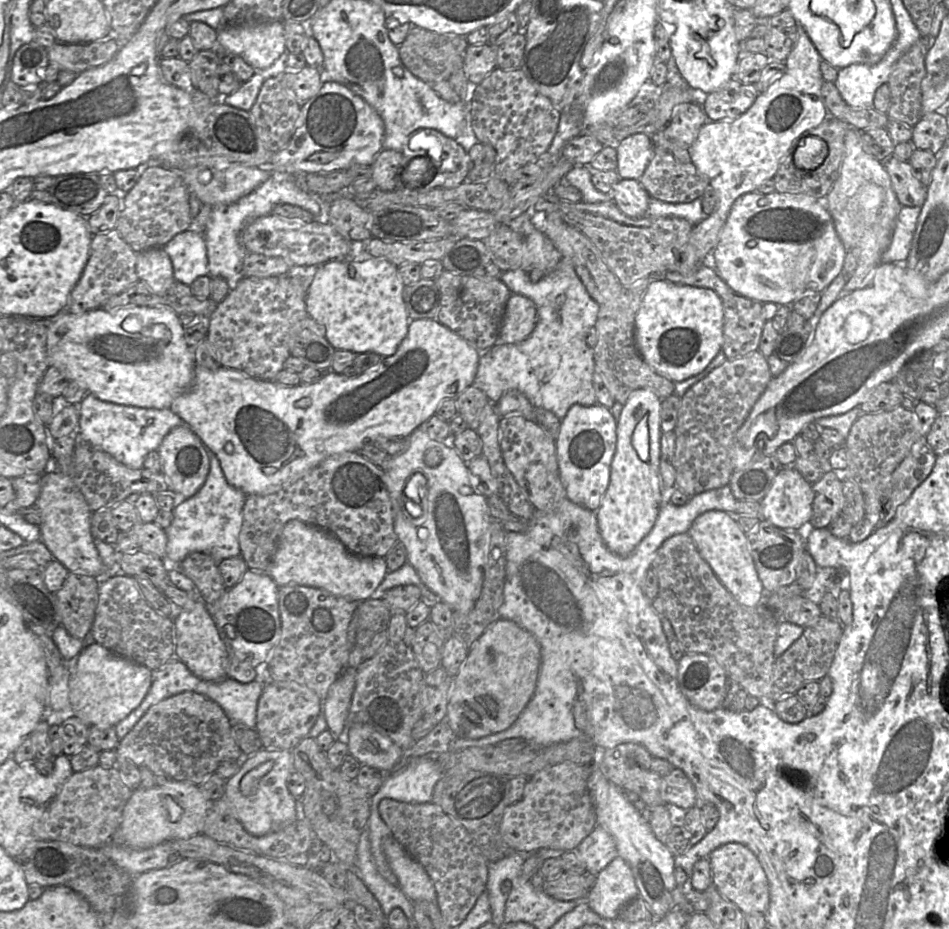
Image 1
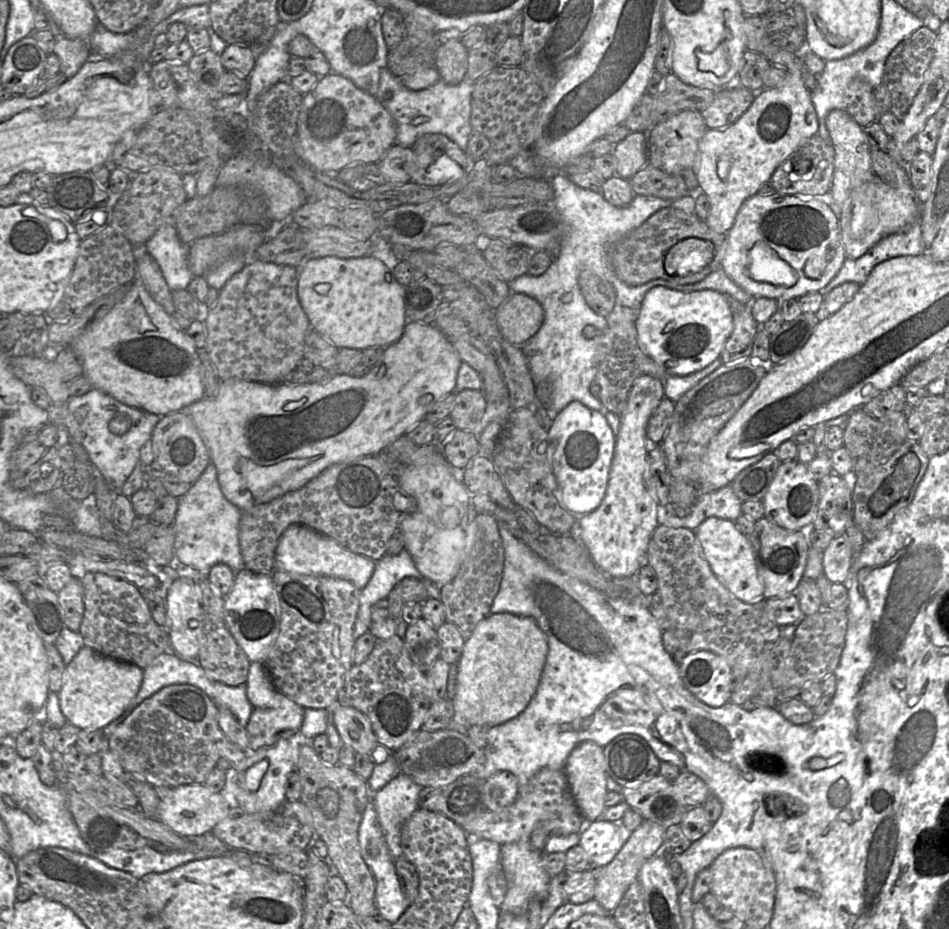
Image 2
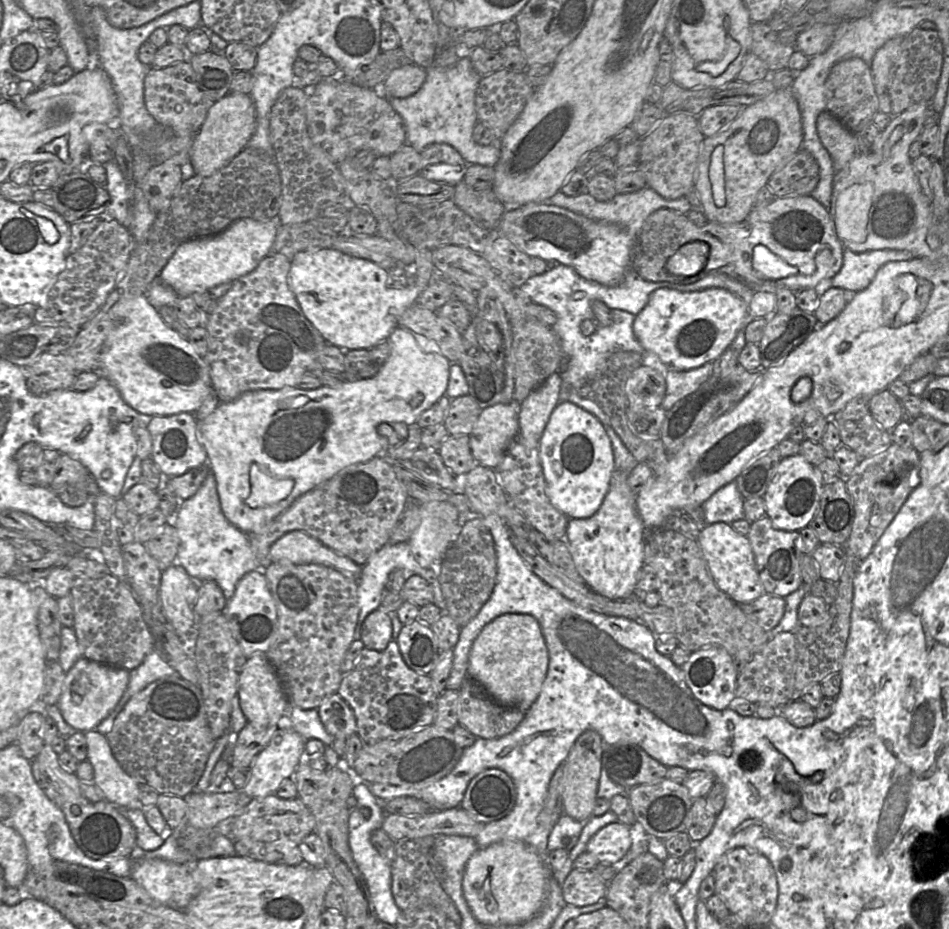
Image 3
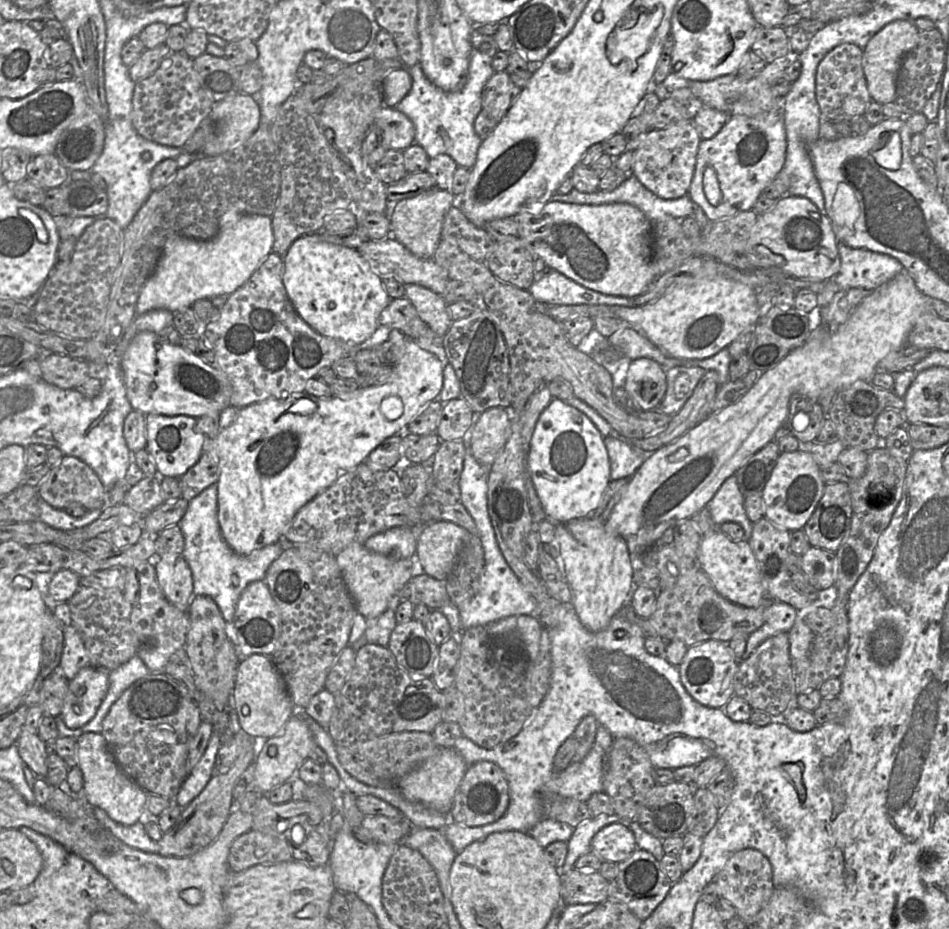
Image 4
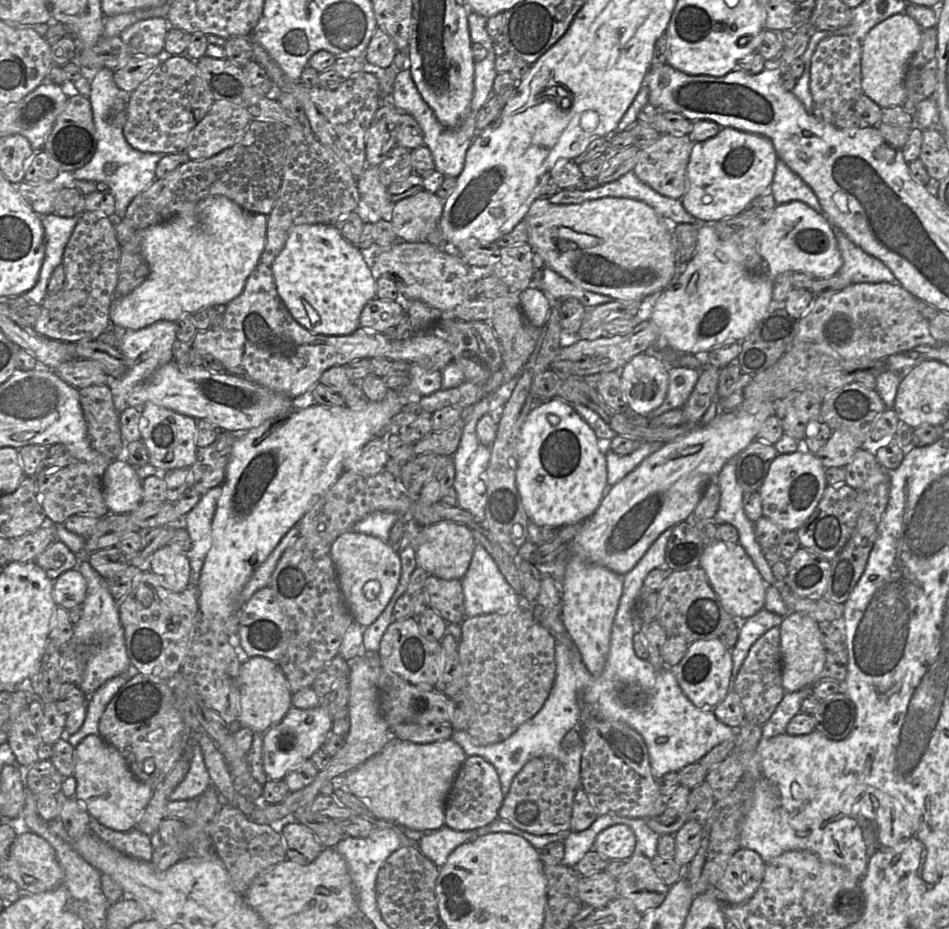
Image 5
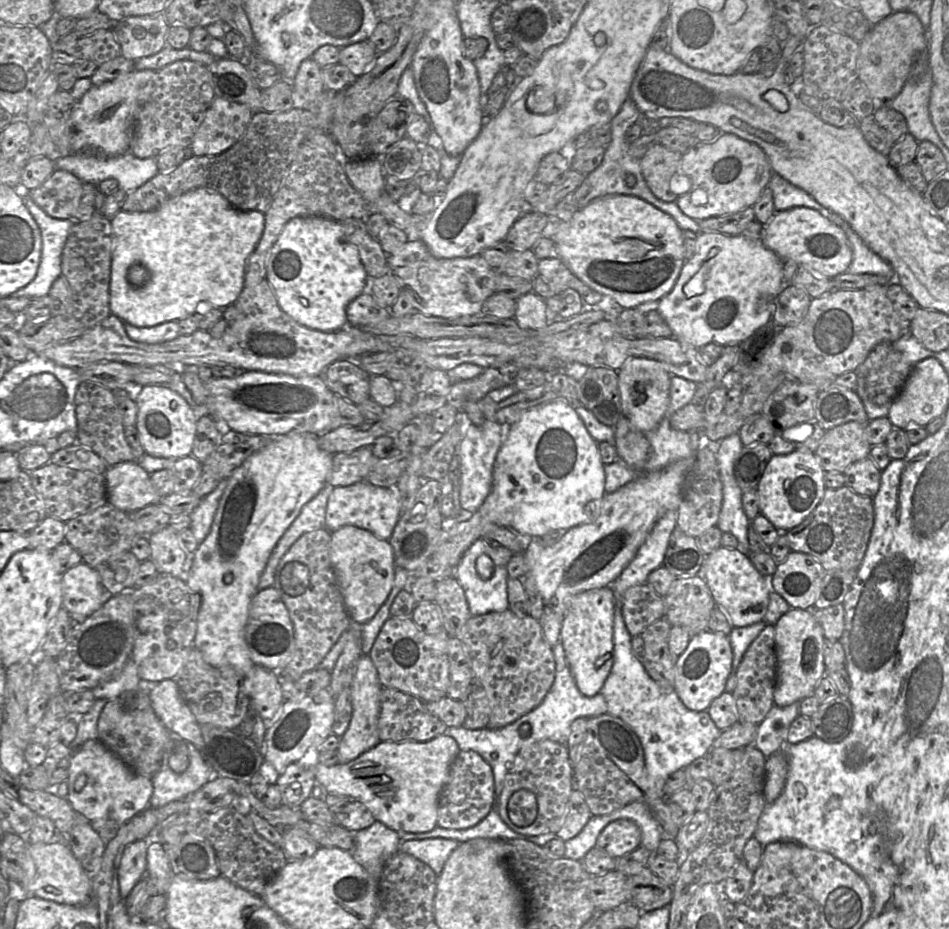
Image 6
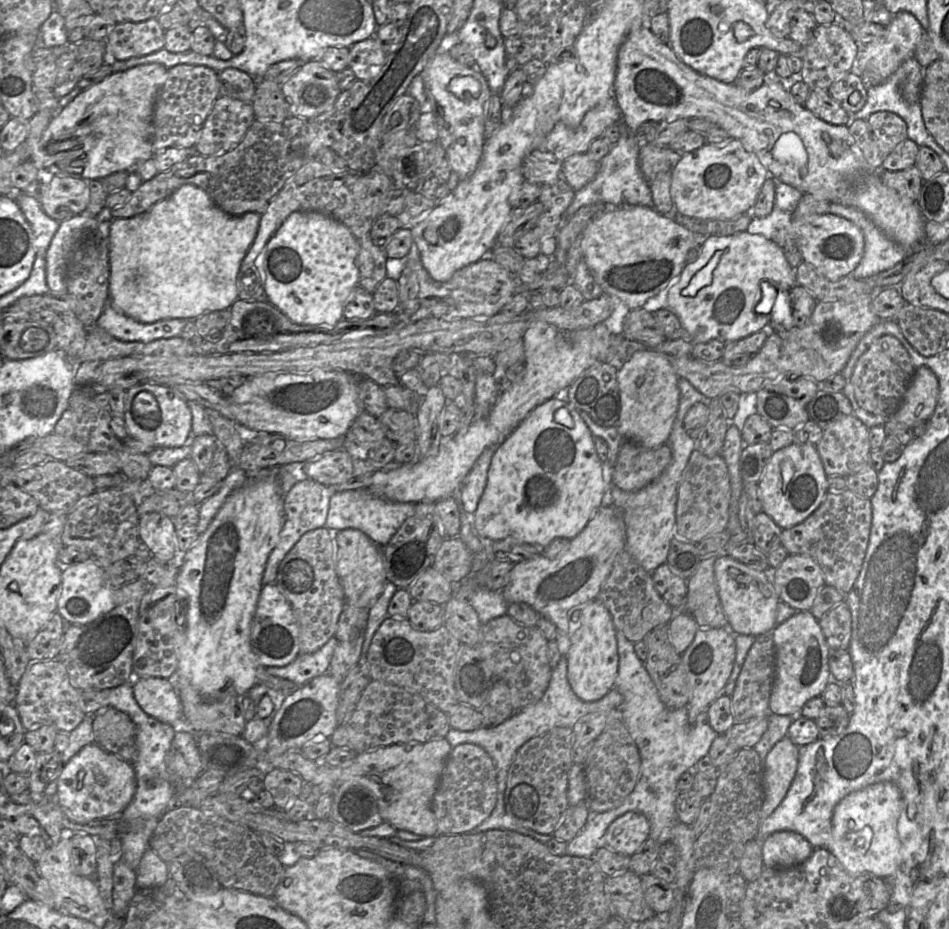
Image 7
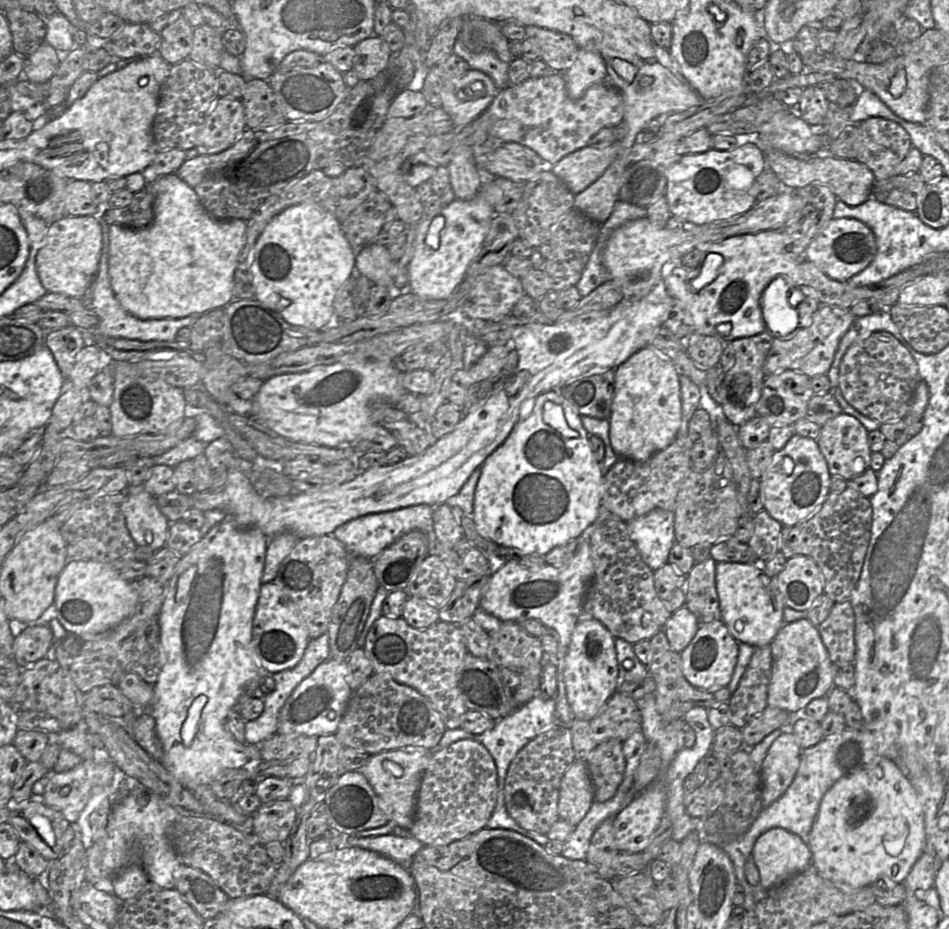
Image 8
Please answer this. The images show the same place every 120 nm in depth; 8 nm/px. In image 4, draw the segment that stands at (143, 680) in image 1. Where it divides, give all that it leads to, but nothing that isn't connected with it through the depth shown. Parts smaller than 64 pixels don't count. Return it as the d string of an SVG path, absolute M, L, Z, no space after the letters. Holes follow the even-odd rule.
M91 665L69 680L61 712L68 728L80 728L95 716L108 691L108 672Z

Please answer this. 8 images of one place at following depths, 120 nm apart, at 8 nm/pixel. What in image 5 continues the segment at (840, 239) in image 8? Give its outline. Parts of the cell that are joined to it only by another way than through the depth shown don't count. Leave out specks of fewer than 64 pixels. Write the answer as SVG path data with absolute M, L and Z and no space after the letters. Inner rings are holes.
M801 201L777 204L764 221L762 234L758 241L758 252L763 259L764 271L755 272L767 274L773 280L780 274L802 272L816 279L829 278L837 275L842 267L842 255L836 241L832 224L826 216L818 214L814 209Z

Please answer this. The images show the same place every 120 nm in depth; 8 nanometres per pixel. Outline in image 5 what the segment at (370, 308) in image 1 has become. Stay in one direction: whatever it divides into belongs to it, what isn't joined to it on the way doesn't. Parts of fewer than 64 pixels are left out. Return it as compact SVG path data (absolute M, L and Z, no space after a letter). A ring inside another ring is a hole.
M424 189L395 202L391 222L398 240L426 241L428 234L438 227L443 207L443 199ZM302 224L291 229L283 250L278 254L272 266L272 273L277 291L292 317L304 328L314 334L321 335L347 335L360 327L360 314L364 306L376 297L376 272L367 263L362 251L354 244L348 242L334 224Z

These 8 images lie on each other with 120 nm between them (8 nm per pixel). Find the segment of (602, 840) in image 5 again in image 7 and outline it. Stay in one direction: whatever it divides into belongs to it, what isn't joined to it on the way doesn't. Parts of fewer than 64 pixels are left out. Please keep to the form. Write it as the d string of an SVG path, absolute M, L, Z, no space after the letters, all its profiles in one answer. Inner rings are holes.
M629 811L609 825L603 838L603 845L630 857L647 841L649 834L650 824L646 816Z

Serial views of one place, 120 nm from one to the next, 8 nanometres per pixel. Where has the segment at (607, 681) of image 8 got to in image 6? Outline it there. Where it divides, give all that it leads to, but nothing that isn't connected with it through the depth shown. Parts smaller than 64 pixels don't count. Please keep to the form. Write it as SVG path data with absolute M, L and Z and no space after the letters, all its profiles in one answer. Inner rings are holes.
M610 586L578 593L567 602L560 642L576 686L584 696L598 694L612 668L614 608L615 596Z

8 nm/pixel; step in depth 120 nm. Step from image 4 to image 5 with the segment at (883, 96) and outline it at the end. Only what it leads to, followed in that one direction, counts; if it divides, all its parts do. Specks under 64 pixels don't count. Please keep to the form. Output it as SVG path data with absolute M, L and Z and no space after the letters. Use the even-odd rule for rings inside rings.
M905 13L892 15L874 26L861 42L861 87L881 108L901 106L906 99L905 75L919 48L923 29Z

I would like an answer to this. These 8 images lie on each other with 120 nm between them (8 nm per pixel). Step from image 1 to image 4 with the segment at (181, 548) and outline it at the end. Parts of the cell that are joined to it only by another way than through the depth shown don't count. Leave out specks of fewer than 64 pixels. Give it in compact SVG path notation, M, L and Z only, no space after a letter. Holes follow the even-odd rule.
M216 483L204 489L189 501L186 513L177 525L184 536L182 556L192 572L194 595L211 597L226 623L230 623L241 593L251 582L265 580L269 566L280 556L283 547L277 542L254 550L248 555L240 555L232 550L222 537L219 528L217 495Z

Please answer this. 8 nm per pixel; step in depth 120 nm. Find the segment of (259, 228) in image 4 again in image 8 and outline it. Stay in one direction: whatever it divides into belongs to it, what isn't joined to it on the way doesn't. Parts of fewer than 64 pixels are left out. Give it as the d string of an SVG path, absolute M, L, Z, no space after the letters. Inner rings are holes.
M177 174L160 176L155 182L147 184L146 189L153 195L153 220L151 224L142 229L130 229L121 225L109 225L109 278L112 289L116 292L118 307L123 312L139 313L141 319L183 318L195 313L212 311L218 307L226 307L233 300L233 285L235 270L238 265L238 257L246 243L247 221L242 219L220 220L213 217L202 205L195 190L181 179Z

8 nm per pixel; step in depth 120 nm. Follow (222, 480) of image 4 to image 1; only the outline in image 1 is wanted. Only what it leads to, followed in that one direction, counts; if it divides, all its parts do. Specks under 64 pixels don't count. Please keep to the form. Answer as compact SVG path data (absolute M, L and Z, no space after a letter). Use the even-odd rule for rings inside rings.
M412 319L409 322L407 335L396 352L391 356L383 357L376 366L357 377L345 376L343 373L338 374L327 370L316 383L287 386L270 380L254 378L231 368L220 366L216 370L210 370L195 364L192 384L173 400L169 409L190 427L208 449L214 452L229 485L241 490L245 495L268 495L289 485L329 456L344 452L359 452L365 445L374 444L380 437L409 437L415 429L435 414L444 400L456 399L473 384L480 356L481 352L436 319Z

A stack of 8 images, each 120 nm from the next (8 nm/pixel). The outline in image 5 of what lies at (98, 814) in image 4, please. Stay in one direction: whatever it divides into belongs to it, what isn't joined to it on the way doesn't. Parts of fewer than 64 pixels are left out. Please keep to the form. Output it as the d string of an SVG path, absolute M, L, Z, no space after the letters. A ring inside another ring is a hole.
M90 816L90 830L102 841L118 851L133 858L150 861L154 849L150 836L136 827L130 831L122 832L102 825L96 818Z

